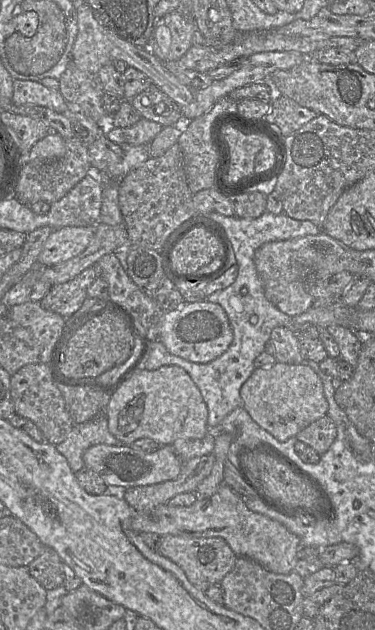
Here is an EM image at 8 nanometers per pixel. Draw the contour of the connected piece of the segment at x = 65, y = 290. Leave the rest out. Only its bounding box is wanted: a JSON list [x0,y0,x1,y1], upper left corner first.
[40,267,96,320]

